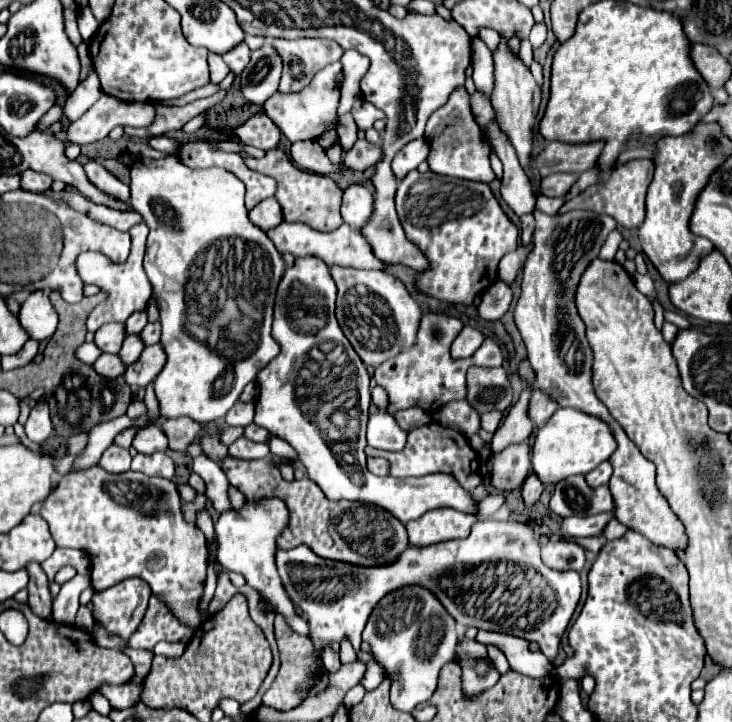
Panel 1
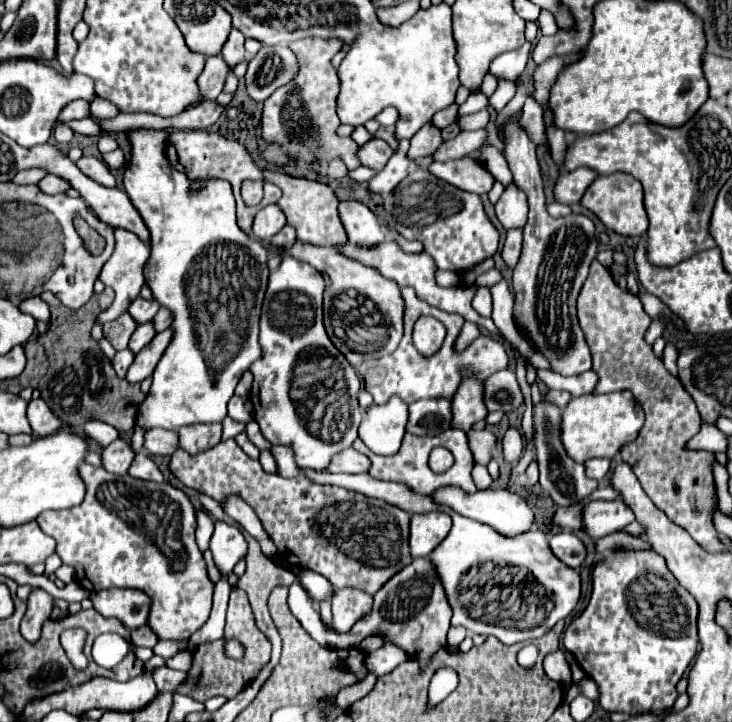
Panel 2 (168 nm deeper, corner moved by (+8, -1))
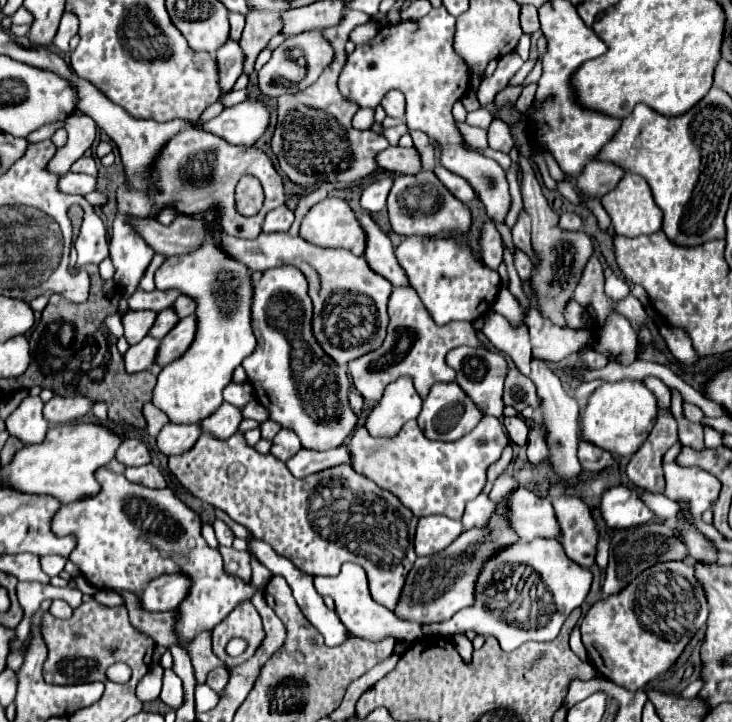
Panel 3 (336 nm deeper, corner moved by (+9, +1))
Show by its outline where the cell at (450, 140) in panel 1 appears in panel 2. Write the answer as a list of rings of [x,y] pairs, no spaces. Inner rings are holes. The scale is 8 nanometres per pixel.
[[[461,158],[461,160],[449,160],[449,162],[433,162],[429,166],[431,174],[437,178],[443,178],[445,182],[451,182],[453,186],[459,186],[461,190],[475,192],[475,194],[487,194],[495,182],[491,172],[473,158]]]

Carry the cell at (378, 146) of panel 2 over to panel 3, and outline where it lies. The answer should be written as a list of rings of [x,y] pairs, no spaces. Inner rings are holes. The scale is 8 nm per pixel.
[[[388,146],[386,150],[382,150],[378,154],[378,166],[400,174],[418,174],[422,170],[418,150],[402,146]]]

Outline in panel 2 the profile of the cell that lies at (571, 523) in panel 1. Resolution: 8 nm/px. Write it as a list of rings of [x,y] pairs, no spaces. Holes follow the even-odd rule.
[[[593,500],[583,508],[583,532],[591,538],[603,538],[633,522],[633,512],[621,500]]]

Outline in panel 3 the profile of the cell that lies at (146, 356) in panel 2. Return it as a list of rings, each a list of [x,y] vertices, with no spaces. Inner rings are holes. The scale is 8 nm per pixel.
[[[186,316],[178,322],[176,328],[172,328],[170,336],[162,338],[162,352],[158,352],[158,364],[166,366],[174,360],[178,360],[194,342],[196,336],[196,316]]]

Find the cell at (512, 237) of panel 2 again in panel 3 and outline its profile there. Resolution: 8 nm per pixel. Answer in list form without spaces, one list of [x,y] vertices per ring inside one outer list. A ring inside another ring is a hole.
[[[516,250],[516,256],[514,256],[514,266],[522,278],[522,282],[530,282],[530,274],[532,274],[532,262],[530,258],[522,252],[522,250]]]

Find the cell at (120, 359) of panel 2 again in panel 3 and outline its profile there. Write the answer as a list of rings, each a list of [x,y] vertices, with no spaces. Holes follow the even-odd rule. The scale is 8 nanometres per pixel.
[[[146,336],[146,340],[130,346],[130,350],[124,354],[126,372],[134,374],[140,370],[150,370],[156,364],[158,346],[160,346],[160,340],[156,340],[152,336]]]

